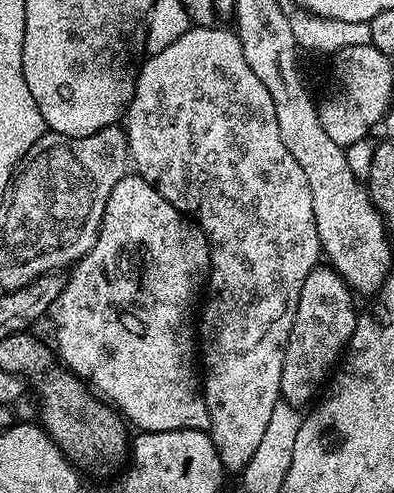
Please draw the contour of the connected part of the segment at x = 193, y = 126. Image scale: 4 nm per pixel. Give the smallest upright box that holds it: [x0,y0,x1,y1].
[126,24,322,472]

